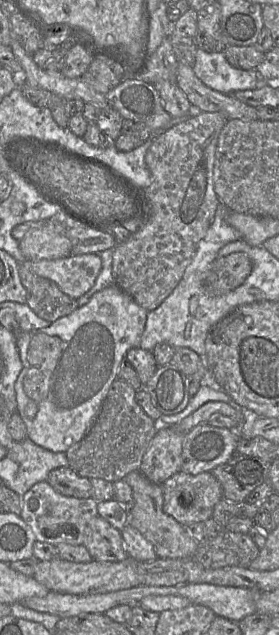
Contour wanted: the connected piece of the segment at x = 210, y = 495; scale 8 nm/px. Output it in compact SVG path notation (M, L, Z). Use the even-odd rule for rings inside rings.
M179 471L163 484L164 511L184 526L212 517L214 506L223 498L222 487L212 472L192 475ZM183 494L191 494L192 503L183 505Z

